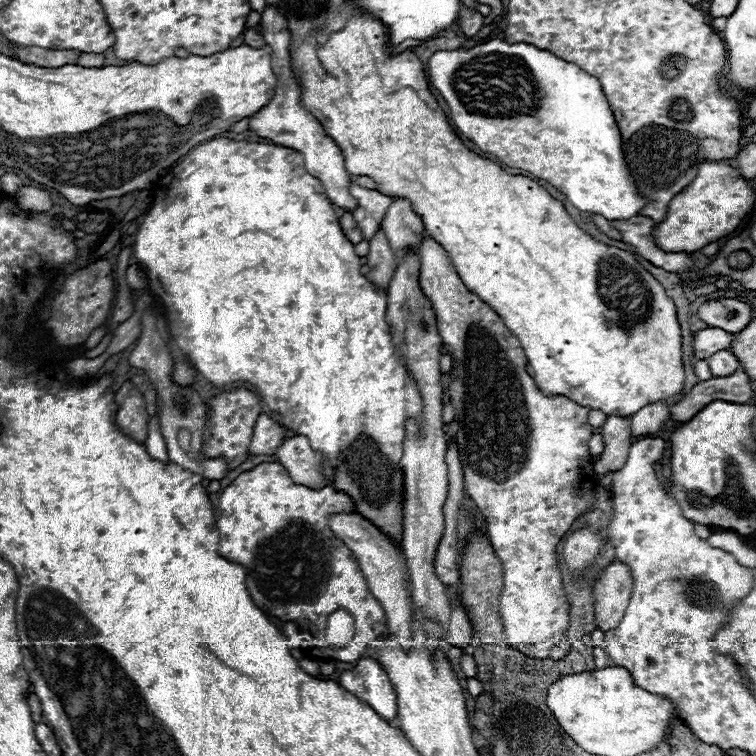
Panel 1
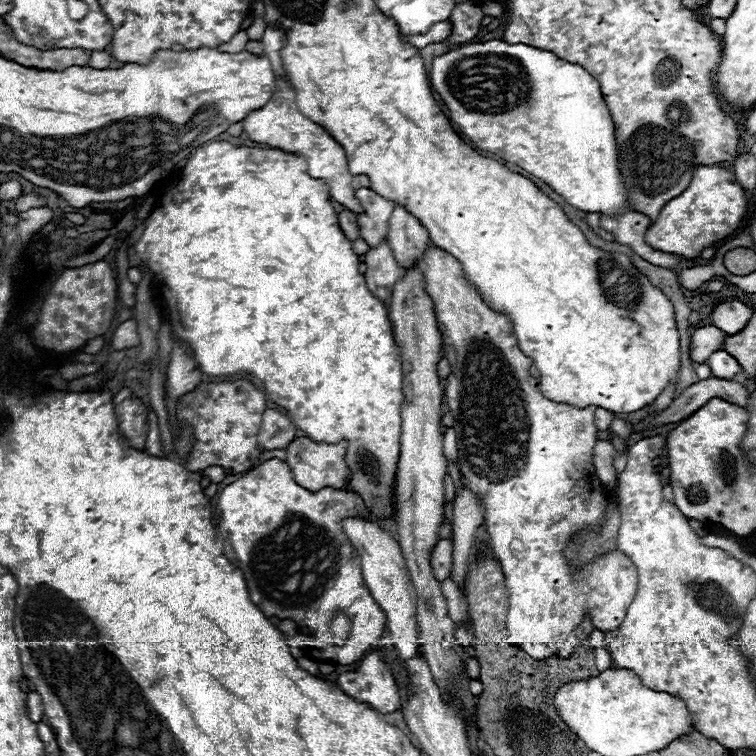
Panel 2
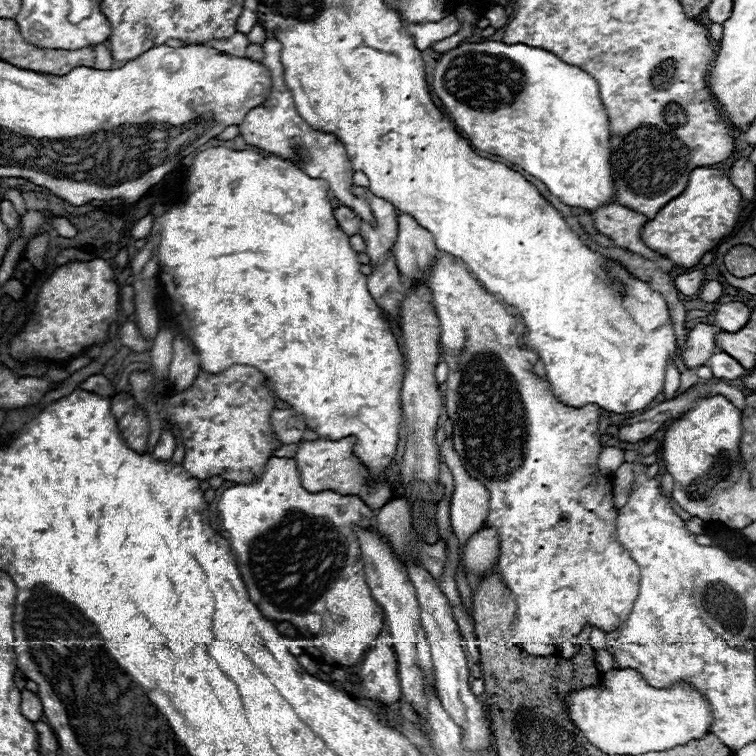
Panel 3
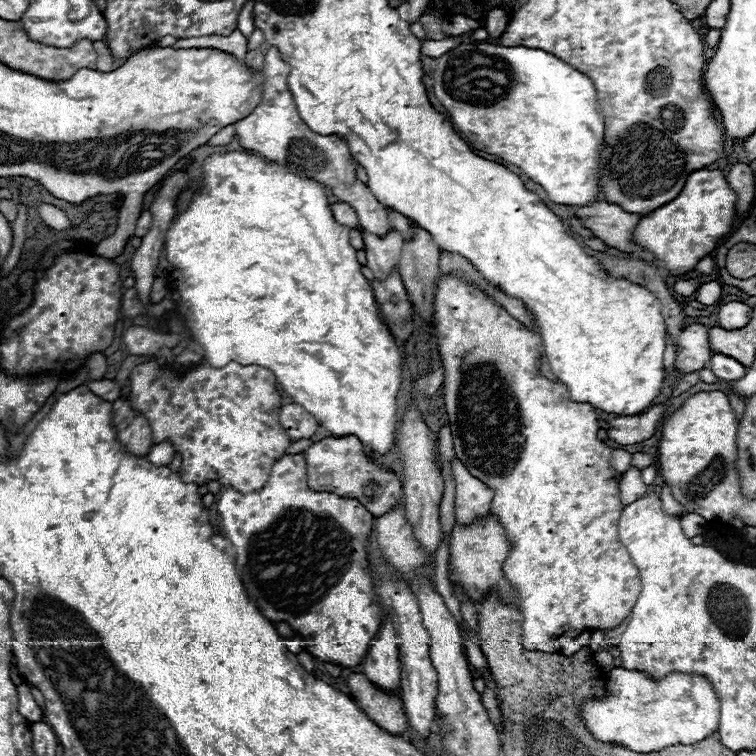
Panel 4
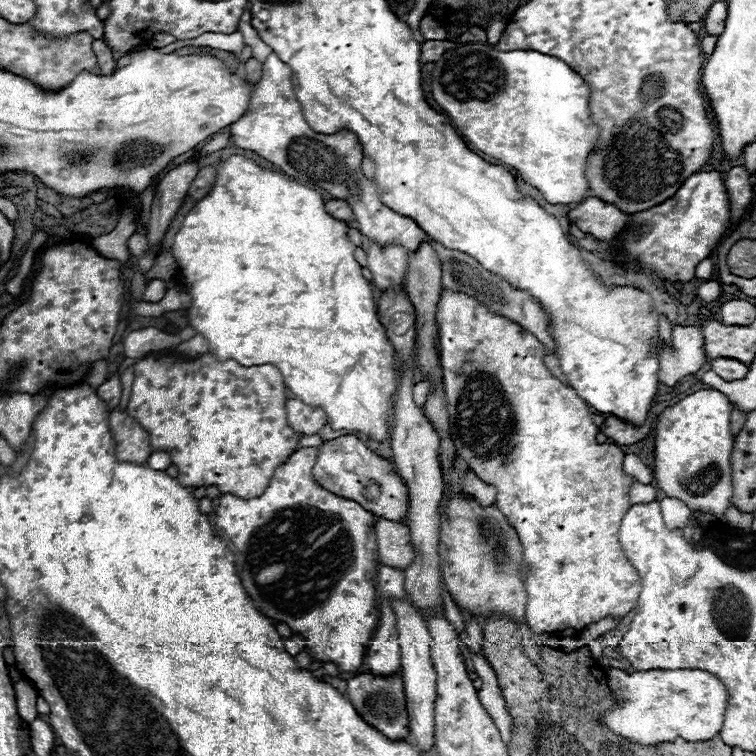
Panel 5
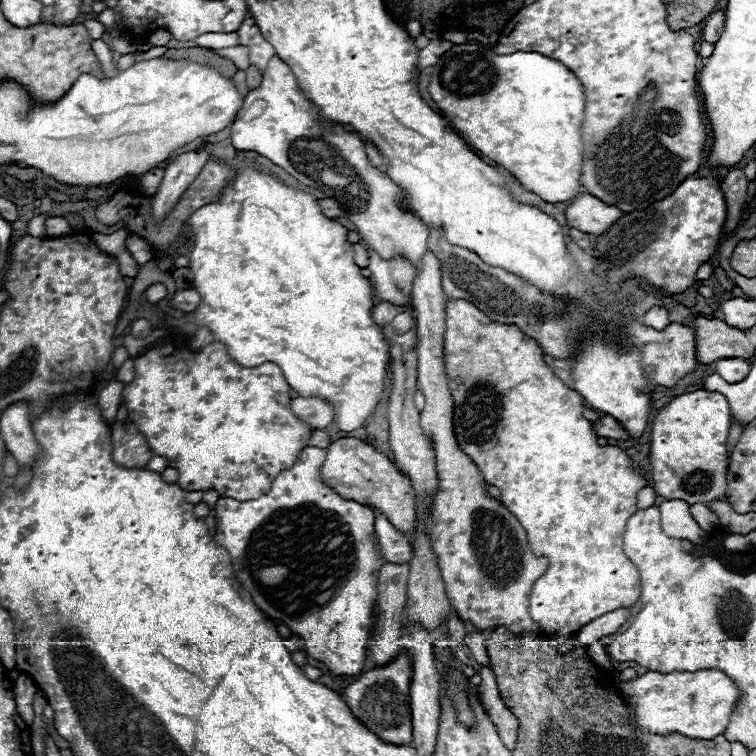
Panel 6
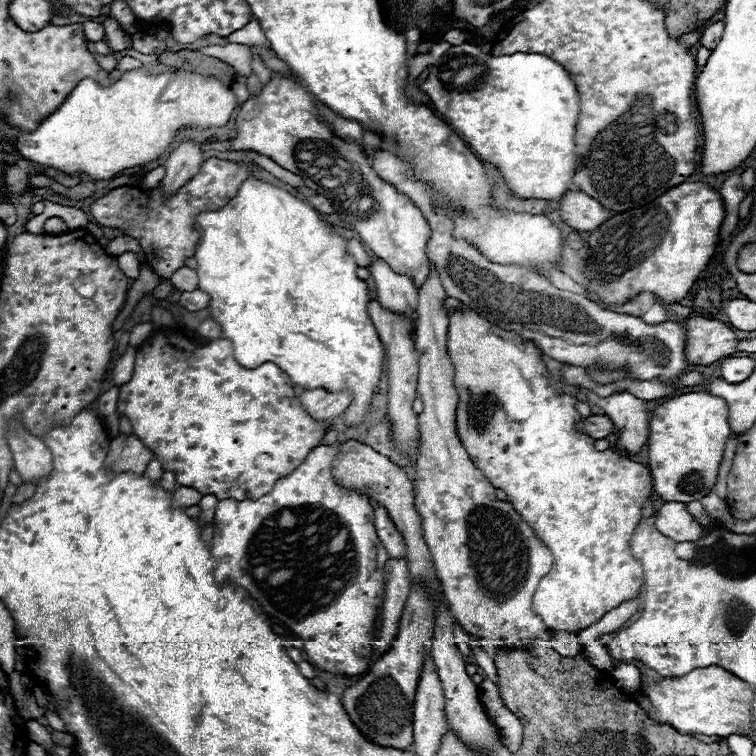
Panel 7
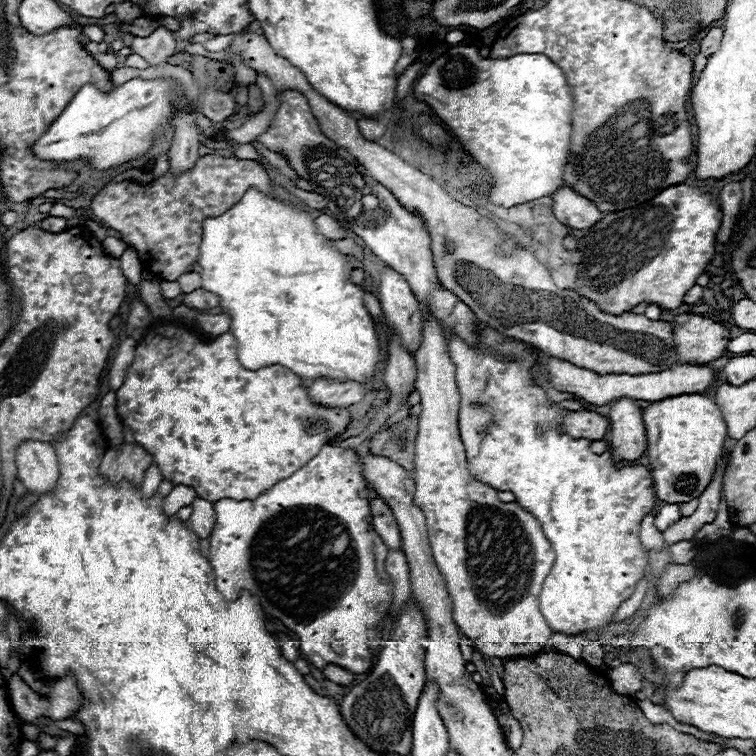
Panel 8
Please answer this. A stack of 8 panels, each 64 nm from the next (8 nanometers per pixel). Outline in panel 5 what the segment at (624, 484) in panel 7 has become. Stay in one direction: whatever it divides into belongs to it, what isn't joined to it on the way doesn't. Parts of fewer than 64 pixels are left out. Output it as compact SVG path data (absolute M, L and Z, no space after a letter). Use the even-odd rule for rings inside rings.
M442 288L440 294L440 304L436 312L436 324L438 324L438 352L440 352L440 364L442 370L458 370L458 372L442 372L442 384L444 384L444 394L448 400L448 420L450 420L450 434L456 444L458 456L466 462L466 466L486 484L492 484L496 488L496 502L494 506L508 518L510 526L516 530L520 544L524 548L522 558L524 558L524 590L526 590L526 626L532 632L532 636L538 642L548 640L550 634L559 639L568 637L568 632L580 634L582 626L594 624L594 618L604 618L604 616L626 616L640 594L640 576L636 568L630 564L626 558L620 542L618 542L618 530L620 530L620 520L624 518L624 512L628 512L630 502L628 502L628 488L632 482L632 476L626 476L622 472L622 458L624 452L618 446L610 444L598 444L596 442L596 430L598 426L592 422L592 408L576 396L576 392L556 380L548 368L544 366L542 358L548 354L544 350L544 344L534 336L528 334L520 324L498 316L490 312L484 304L480 304L476 298L464 294L464 292L452 292L450 288Z

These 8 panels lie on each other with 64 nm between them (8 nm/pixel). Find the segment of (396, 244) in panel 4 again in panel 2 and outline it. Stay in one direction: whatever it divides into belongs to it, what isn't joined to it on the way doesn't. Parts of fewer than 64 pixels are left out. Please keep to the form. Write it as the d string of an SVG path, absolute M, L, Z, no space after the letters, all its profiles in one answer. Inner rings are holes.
M358 188L354 196L360 200L360 204L364 208L364 212L358 214L360 236L368 242L370 248L374 248L376 244L382 242L382 238L386 238L388 218L392 214L394 202L378 196L370 188Z

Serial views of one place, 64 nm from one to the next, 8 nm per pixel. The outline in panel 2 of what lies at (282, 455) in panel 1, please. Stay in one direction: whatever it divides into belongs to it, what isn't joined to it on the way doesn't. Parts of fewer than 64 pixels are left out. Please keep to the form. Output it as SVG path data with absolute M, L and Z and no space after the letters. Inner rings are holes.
M300 436L286 446L284 462L290 466L294 480L312 492L326 486L344 490L348 476L348 466L344 464L344 452L346 442L328 446L328 444L314 444L310 438Z

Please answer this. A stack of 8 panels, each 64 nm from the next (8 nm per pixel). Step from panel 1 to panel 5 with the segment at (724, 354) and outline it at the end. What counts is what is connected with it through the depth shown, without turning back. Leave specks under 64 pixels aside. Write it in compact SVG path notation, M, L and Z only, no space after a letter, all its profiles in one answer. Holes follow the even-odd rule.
M714 358L710 360L710 366L724 380L740 380L748 372L748 366L734 358Z

